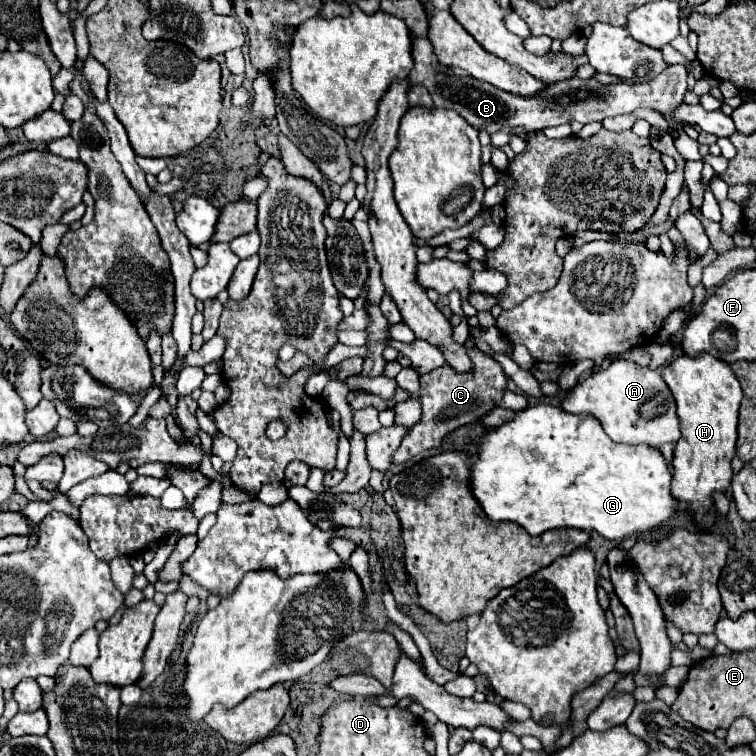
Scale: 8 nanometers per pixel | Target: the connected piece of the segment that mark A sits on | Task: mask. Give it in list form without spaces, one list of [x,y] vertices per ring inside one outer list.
[[[614,360],[606,370],[600,370],[596,374],[592,374],[590,378],[586,378],[582,384],[576,384],[564,398],[562,408],[572,414],[584,414],[584,412],[594,414],[602,422],[602,428],[614,442],[660,446],[666,442],[676,444],[680,438],[680,420],[676,416],[676,402],[666,386],[666,382],[660,378],[660,374],[656,370],[644,368],[630,360]]]

